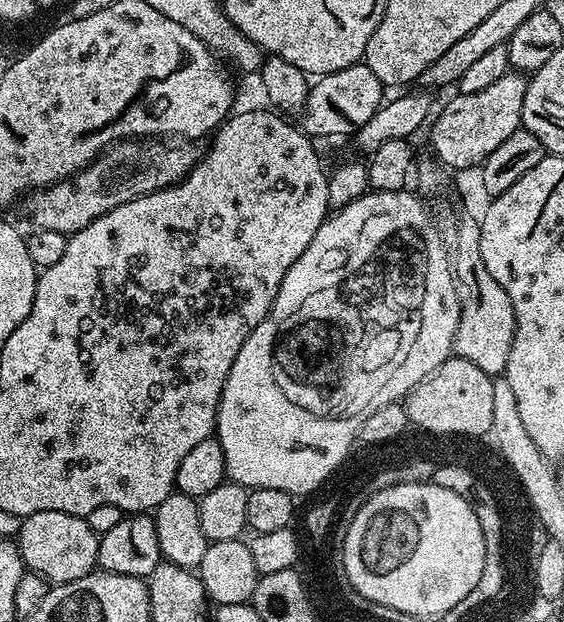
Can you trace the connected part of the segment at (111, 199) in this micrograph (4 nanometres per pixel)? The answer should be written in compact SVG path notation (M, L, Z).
M120 141L103 156L104 168L99 171L96 165L89 165L79 172L71 181L61 181L43 192L44 200L32 207L32 227L41 231L57 231L63 235L71 235L74 231L81 231L86 225L93 223L99 215L117 207L119 203L127 203L129 199L146 195L149 191L158 191L161 187L171 187L179 183L198 162L195 146L159 147L159 142L152 141L149 147L131 147L131 142Z

